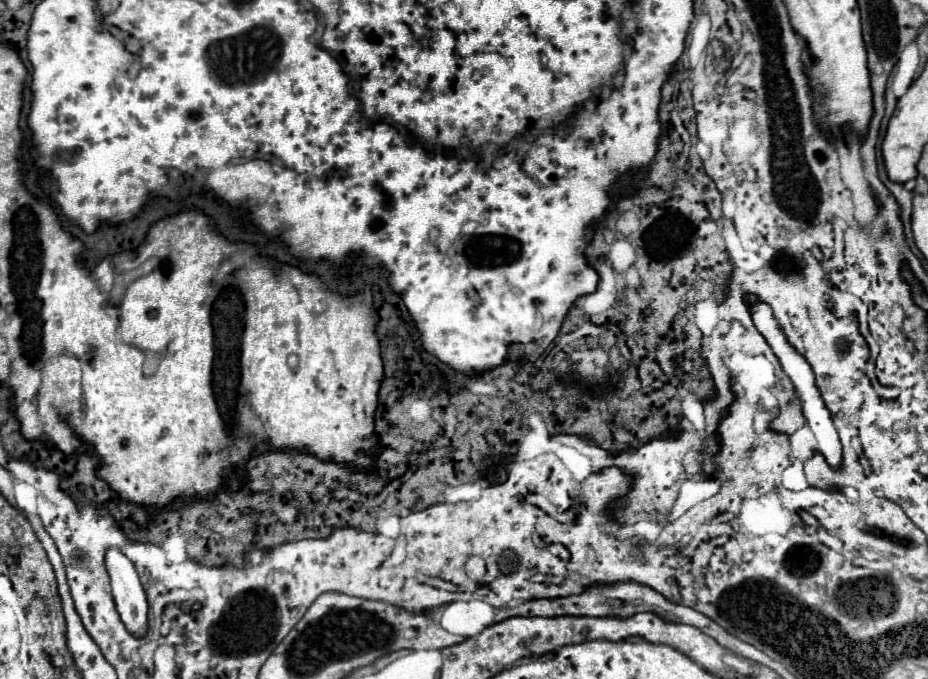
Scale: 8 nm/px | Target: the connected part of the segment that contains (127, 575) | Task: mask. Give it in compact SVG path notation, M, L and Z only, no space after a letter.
M110 547L104 555L106 571L112 583L112 597L118 603L118 613L128 627L128 631L136 637L146 633L146 613L148 613L148 599L136 567L132 561L116 547Z

